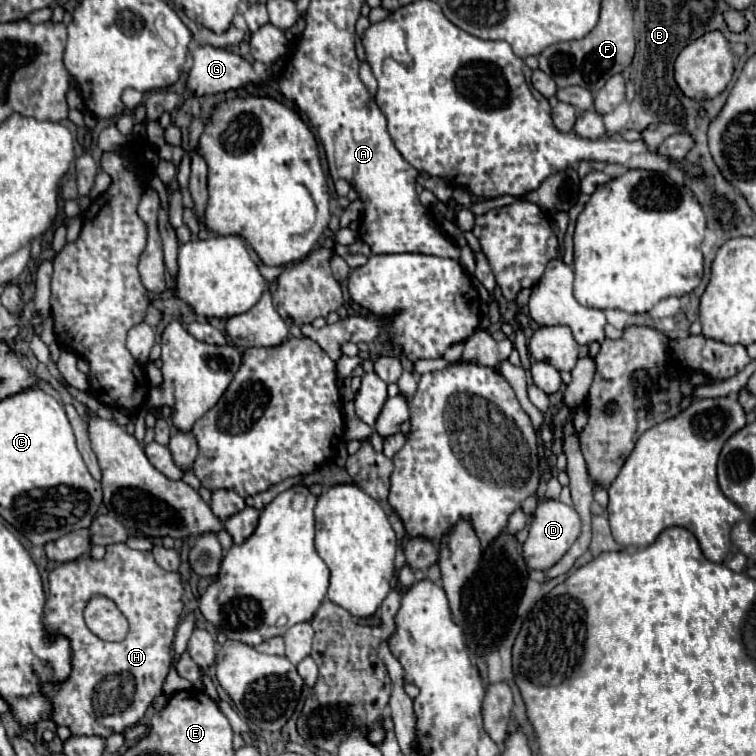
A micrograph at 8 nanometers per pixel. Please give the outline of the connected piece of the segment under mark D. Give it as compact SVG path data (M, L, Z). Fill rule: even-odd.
M547 499L545 503L537 505L535 519L533 519L531 527L529 527L529 537L527 537L525 545L523 545L523 559L531 569L547 571L549 567L553 567L569 551L569 547L577 541L579 535L581 535L579 513L573 507L569 507L569 505L561 503L561 501Z

